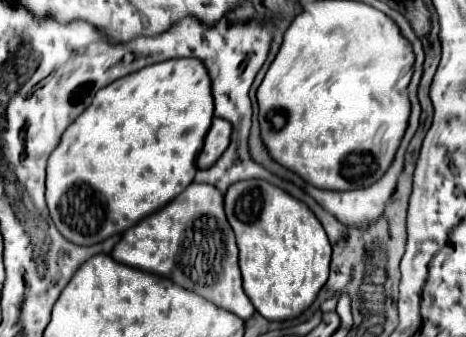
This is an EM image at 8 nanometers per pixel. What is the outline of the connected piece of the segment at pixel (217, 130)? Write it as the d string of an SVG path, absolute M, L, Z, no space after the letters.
M214 117L202 153L198 155L198 167L208 169L212 163L216 163L216 159L220 159L220 155L228 149L230 137L232 137L232 125L220 117Z

